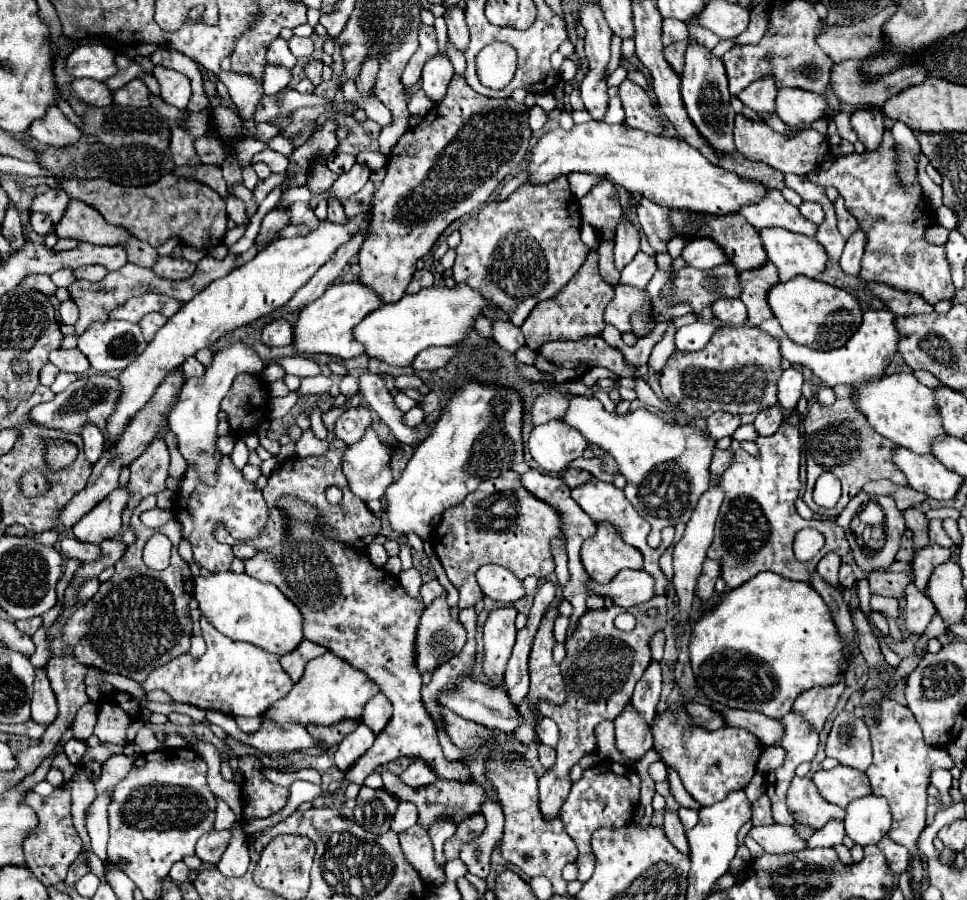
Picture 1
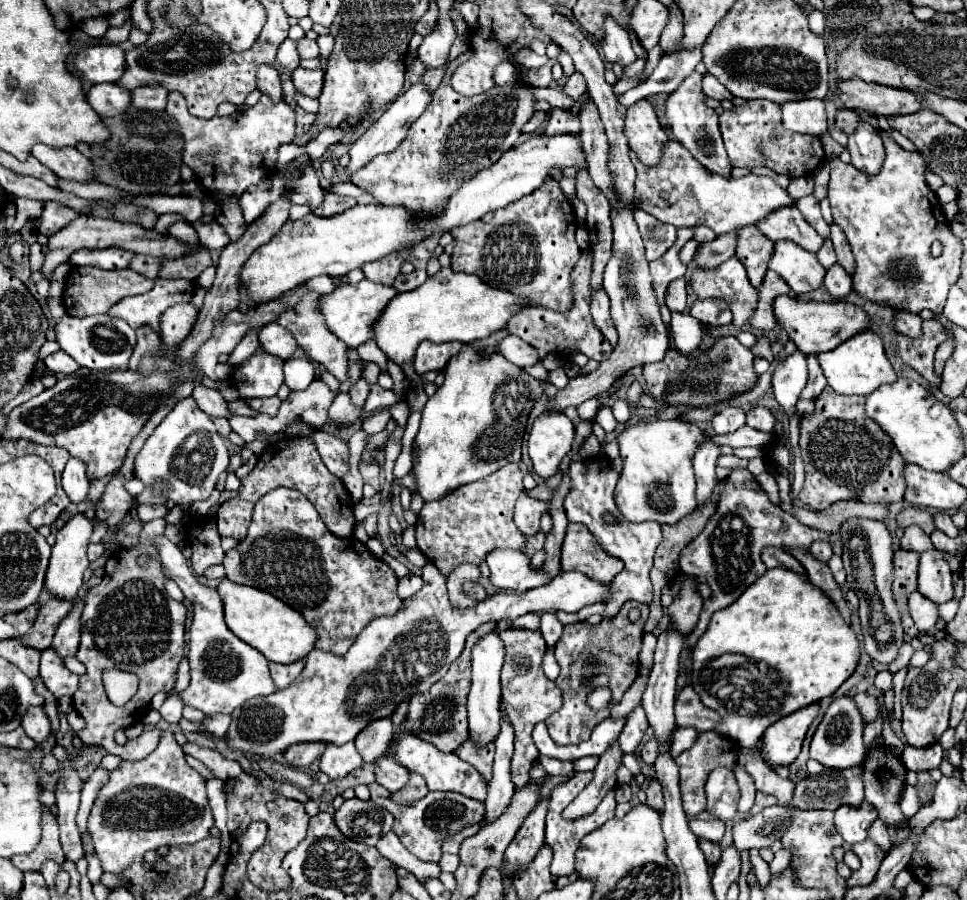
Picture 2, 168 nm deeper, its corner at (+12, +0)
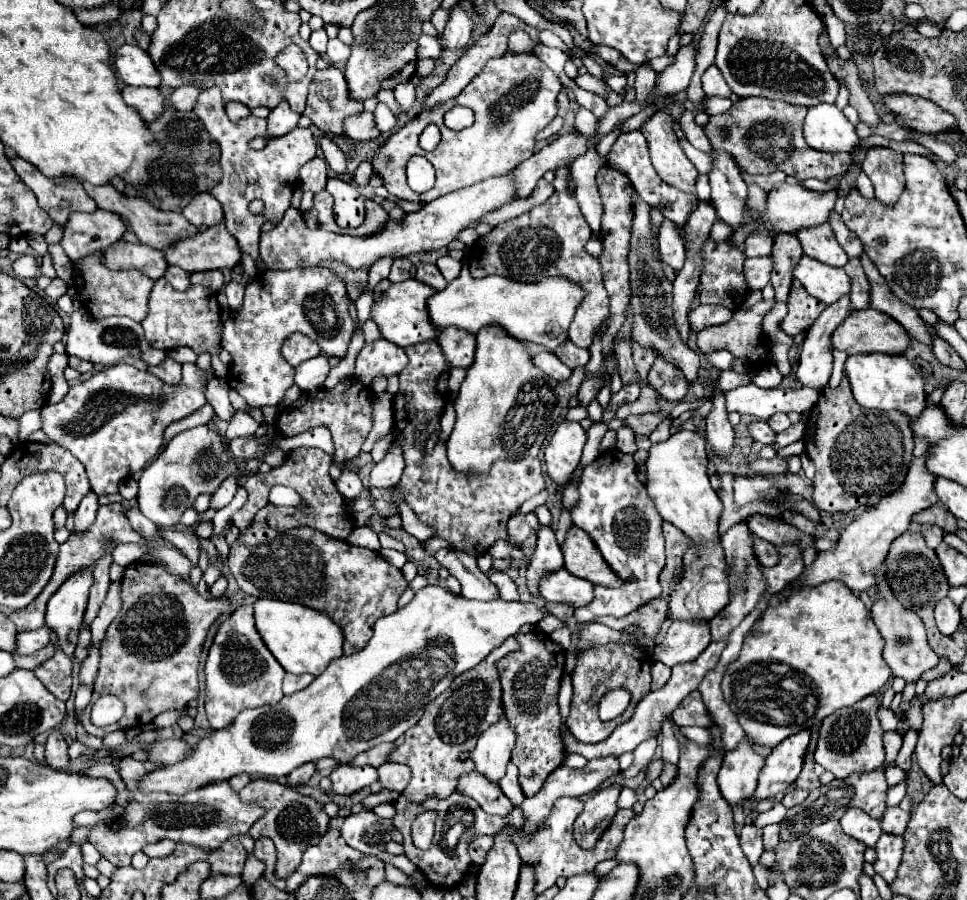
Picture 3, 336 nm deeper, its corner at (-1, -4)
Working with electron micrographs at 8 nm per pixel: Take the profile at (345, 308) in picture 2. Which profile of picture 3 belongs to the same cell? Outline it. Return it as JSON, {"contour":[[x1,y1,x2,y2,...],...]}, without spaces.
{"contour":[[409,278,399,284,391,284,391,288,381,294,379,302,375,302,373,310,371,310,371,318,377,322,381,336,401,348,417,344,417,342,437,340,439,330,431,324,431,318,427,312,427,298,431,294,435,294,435,288,431,288,429,284,423,284,415,278]]}

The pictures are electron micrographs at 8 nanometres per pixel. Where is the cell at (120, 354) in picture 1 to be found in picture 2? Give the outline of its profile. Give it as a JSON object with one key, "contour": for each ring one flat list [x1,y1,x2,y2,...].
{"contour":[[96,314,88,318,64,316,56,326,56,342,60,348,70,354,80,366,90,370,116,370,128,368,132,348,136,344,134,330,120,318,110,318,108,314]]}

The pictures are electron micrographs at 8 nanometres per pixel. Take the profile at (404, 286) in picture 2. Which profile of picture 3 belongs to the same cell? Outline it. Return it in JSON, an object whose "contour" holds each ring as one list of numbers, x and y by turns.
{"contour":[[421,264,417,268,415,278,425,282,425,284,429,284,429,286,433,286,435,290,443,290,447,286,447,280,441,276,441,272,439,272,439,268,435,264]]}

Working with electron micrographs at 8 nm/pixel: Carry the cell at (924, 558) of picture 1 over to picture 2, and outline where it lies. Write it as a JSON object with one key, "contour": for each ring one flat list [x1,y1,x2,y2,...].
{"contour":[[906,528,904,536,900,538,900,548,902,550,912,550,916,554,922,554,926,550,934,550,934,546,930,544,928,534,924,534,920,528,914,528,914,530]]}

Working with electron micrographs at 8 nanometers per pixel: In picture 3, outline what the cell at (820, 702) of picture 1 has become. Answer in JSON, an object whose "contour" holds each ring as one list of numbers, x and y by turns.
{"contour":[[799,732,773,748,765,768,759,774,759,786,755,794,749,798,751,802,785,794,793,786,801,772,809,738,811,738,809,732]]}

